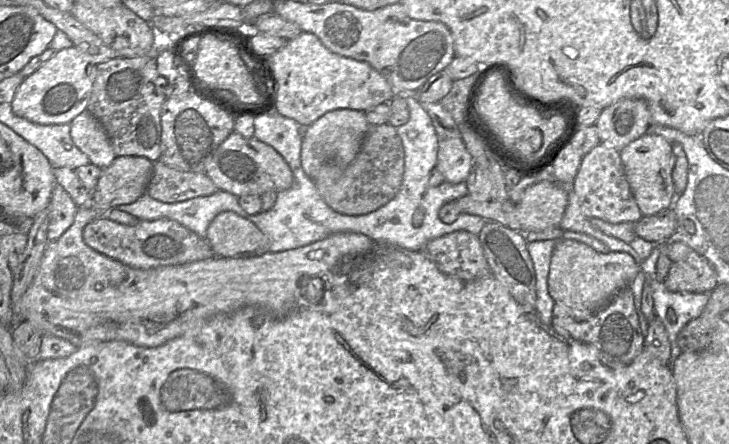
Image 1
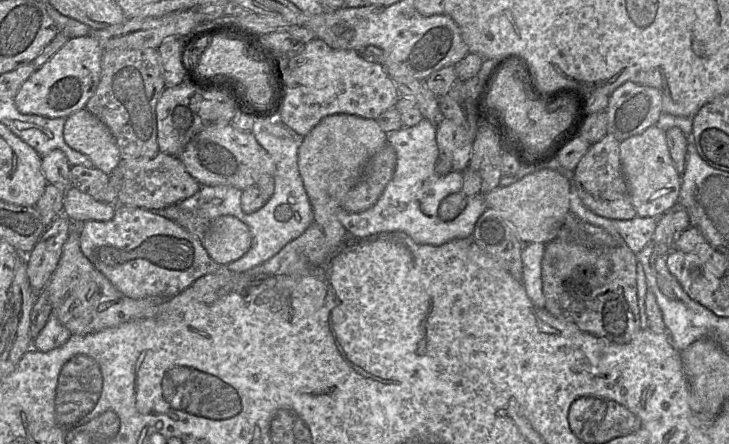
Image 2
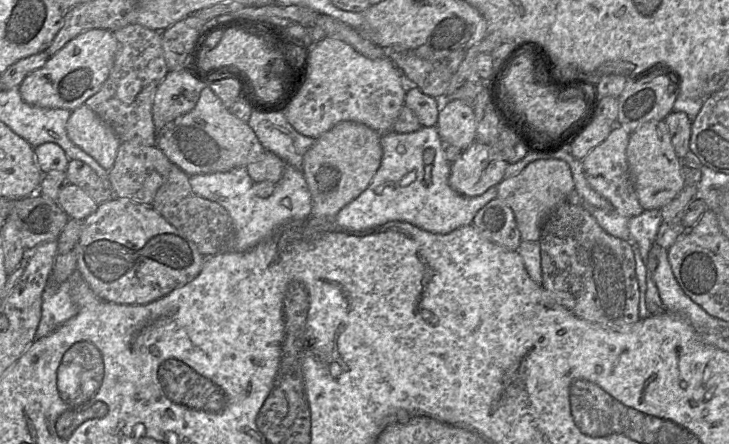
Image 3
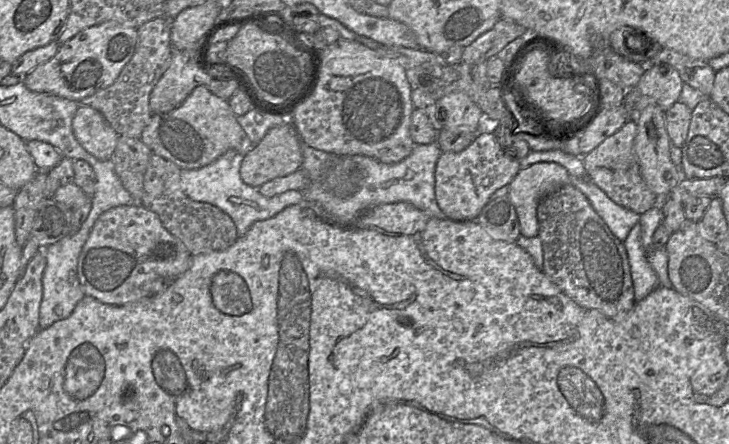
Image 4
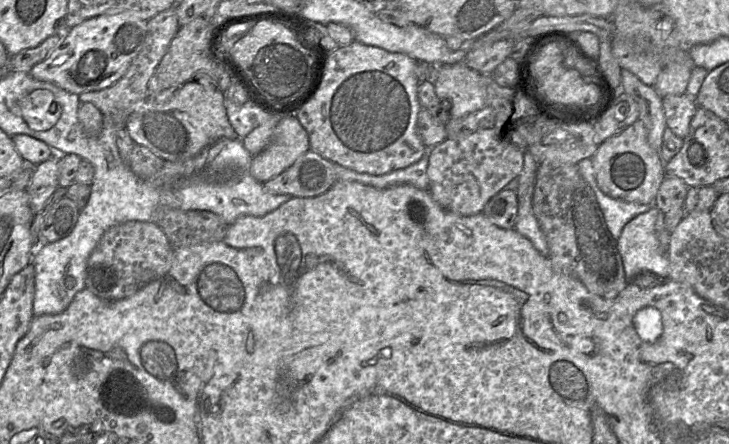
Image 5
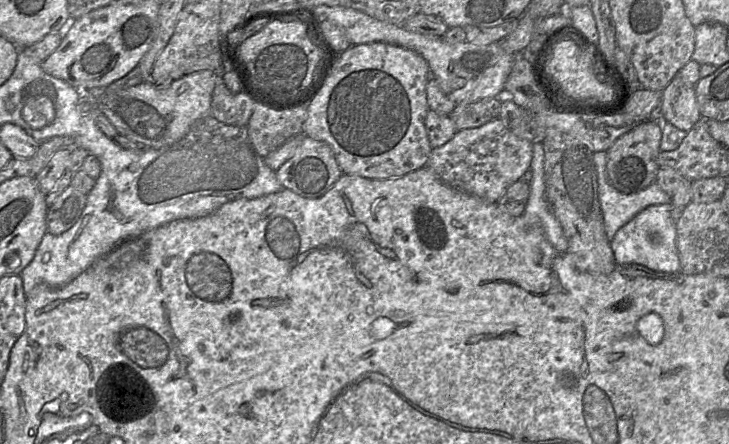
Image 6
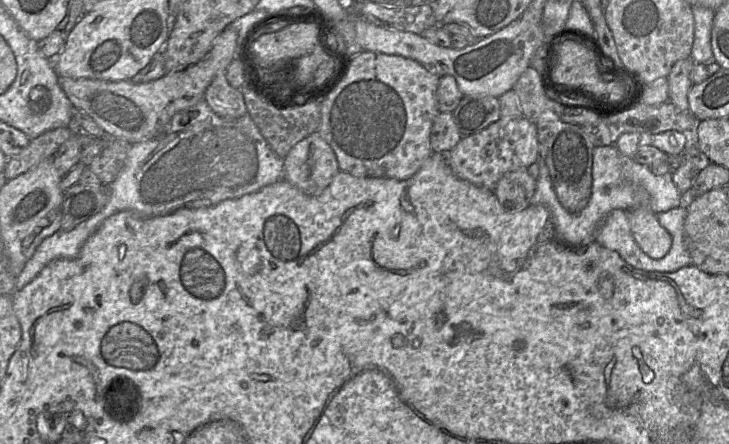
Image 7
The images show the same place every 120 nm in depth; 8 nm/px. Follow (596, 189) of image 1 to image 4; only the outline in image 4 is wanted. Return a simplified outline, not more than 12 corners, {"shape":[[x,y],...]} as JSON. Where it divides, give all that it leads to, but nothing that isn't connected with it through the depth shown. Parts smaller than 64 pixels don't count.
{"shape":[[637,123],[581,157],[613,202],[641,215],[660,199],[633,151]]}

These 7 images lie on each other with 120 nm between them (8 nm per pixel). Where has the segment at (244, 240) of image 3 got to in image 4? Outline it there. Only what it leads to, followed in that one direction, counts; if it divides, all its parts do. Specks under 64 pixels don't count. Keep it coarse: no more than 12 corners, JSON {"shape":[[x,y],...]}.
{"shape":[[228,150],[181,170],[194,201],[227,213],[238,237],[305,199],[298,190],[266,197],[240,174],[244,156]]}

